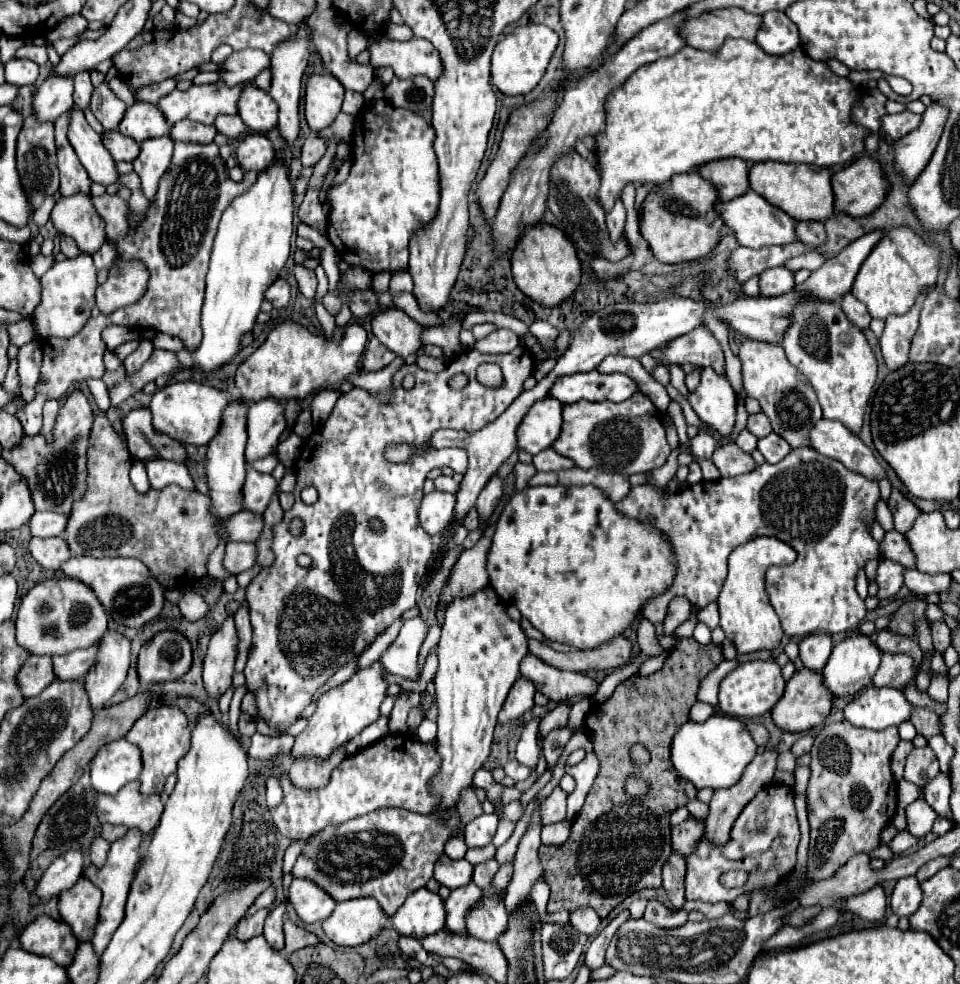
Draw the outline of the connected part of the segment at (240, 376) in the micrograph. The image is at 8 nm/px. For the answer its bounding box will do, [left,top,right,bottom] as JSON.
[236,320,405,401]

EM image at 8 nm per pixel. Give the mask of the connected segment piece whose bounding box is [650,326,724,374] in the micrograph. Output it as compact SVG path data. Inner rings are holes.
M696 328L672 342L666 342L658 350L650 352L658 364L698 364L712 366L716 372L724 374L724 352L718 340L708 328Z

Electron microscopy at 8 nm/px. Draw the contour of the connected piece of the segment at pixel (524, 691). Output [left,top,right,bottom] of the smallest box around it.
[498,678,534,722]

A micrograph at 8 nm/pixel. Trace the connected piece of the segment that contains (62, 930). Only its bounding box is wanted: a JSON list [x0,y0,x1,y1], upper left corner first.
[20,916,78,966]

